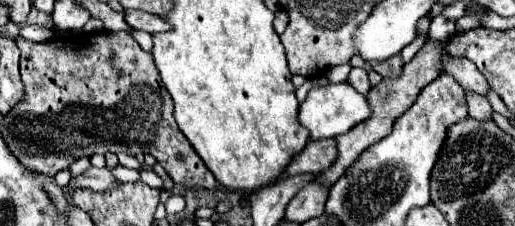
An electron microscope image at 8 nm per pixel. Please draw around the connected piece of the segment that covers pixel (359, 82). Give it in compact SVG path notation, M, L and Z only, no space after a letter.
M350 72L350 76L348 76L348 82L360 92L360 94L368 94L368 90L370 90L370 82L368 82L368 76L356 76L356 74L362 74L362 72Z

